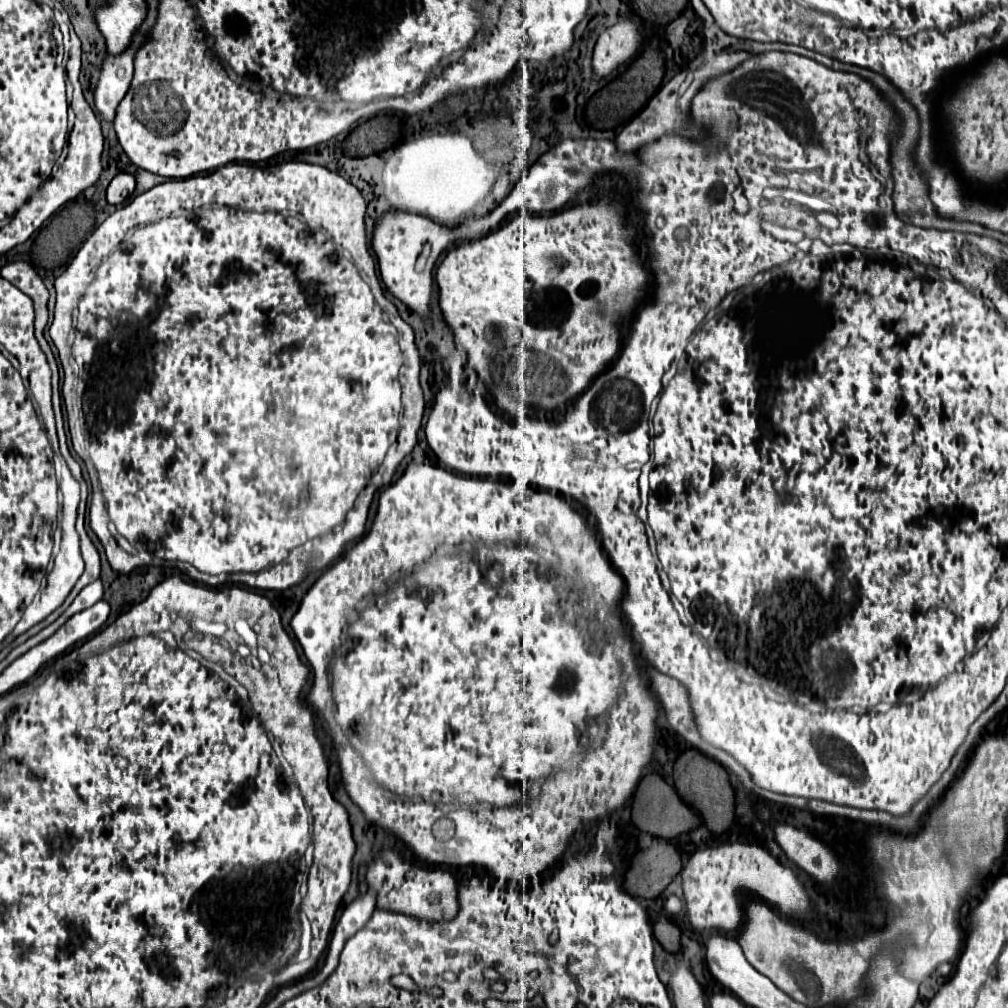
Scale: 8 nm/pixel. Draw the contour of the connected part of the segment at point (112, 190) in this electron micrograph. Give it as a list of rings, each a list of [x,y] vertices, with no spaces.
[[[120,172],[118,176],[112,178],[112,182],[108,186],[108,192],[106,192],[108,202],[110,204],[122,204],[134,192],[134,186],[136,186],[134,176],[126,174],[126,172]]]

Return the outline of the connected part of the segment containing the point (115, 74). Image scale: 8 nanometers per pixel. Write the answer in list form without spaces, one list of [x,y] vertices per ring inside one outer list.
[[[140,30],[136,32],[134,42],[130,44],[130,48],[128,48],[124,54],[120,54],[120,56],[108,54],[108,56],[106,56],[106,62],[104,62],[102,72],[100,72],[100,78],[98,78],[98,86],[96,86],[96,92],[94,92],[96,108],[98,108],[98,112],[102,114],[102,118],[108,120],[110,124],[114,122],[114,118],[116,118],[116,108],[118,108],[118,104],[122,102],[122,98],[126,96],[126,92],[128,92],[128,88],[130,88],[130,82],[132,82],[134,56],[136,56],[136,46],[138,46],[138,34],[140,34]]]

